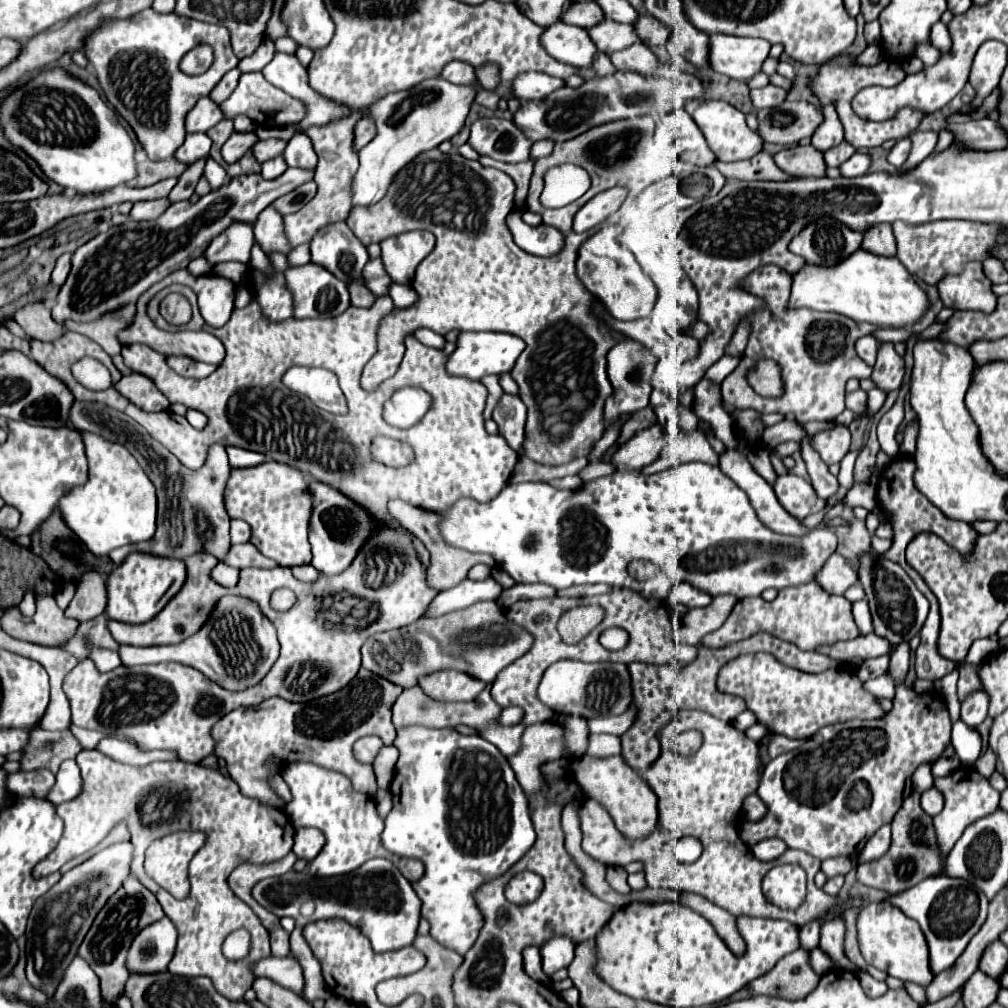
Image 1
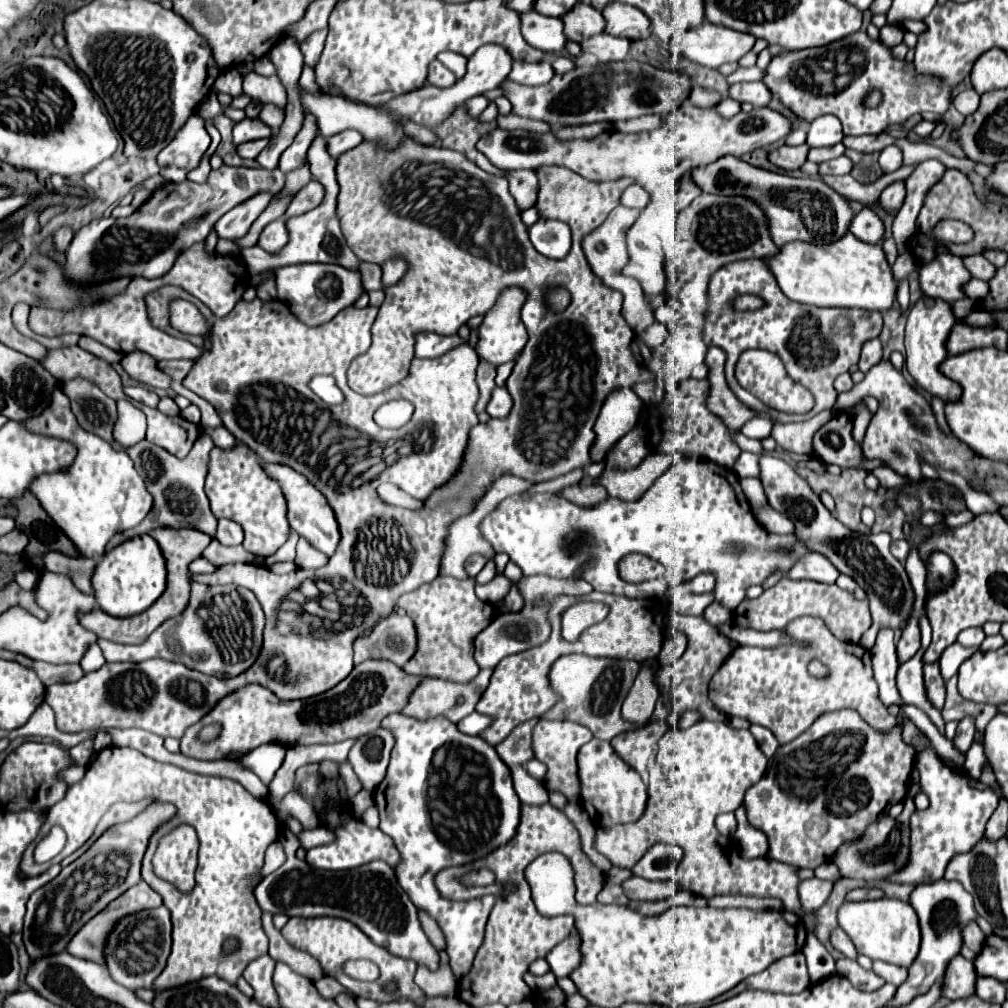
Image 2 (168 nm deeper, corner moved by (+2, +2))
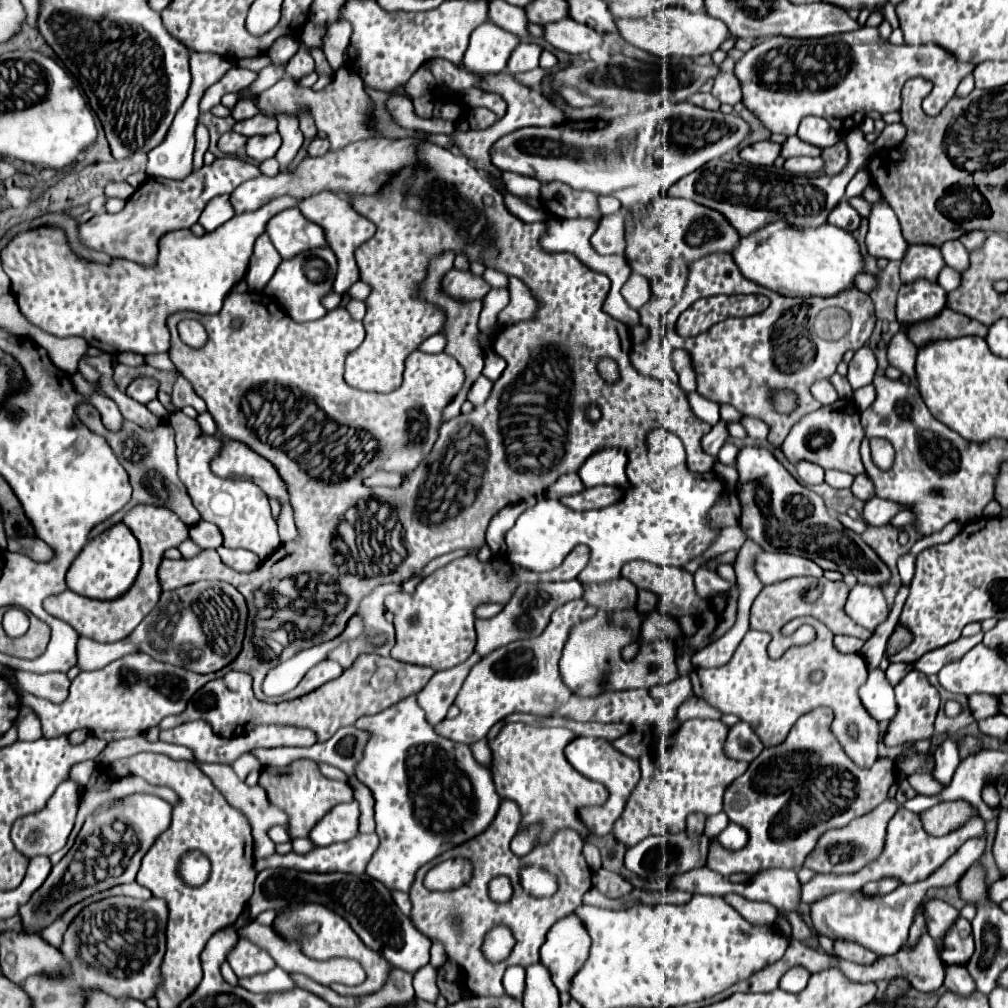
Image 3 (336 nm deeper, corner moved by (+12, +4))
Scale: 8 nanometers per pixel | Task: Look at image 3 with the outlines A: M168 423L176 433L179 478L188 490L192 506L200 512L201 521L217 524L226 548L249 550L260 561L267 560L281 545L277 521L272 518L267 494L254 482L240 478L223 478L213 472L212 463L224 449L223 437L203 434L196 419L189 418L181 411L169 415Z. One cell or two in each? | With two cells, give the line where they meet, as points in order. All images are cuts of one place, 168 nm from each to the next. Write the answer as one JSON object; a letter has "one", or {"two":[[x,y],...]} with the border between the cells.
{"A":"one"}

